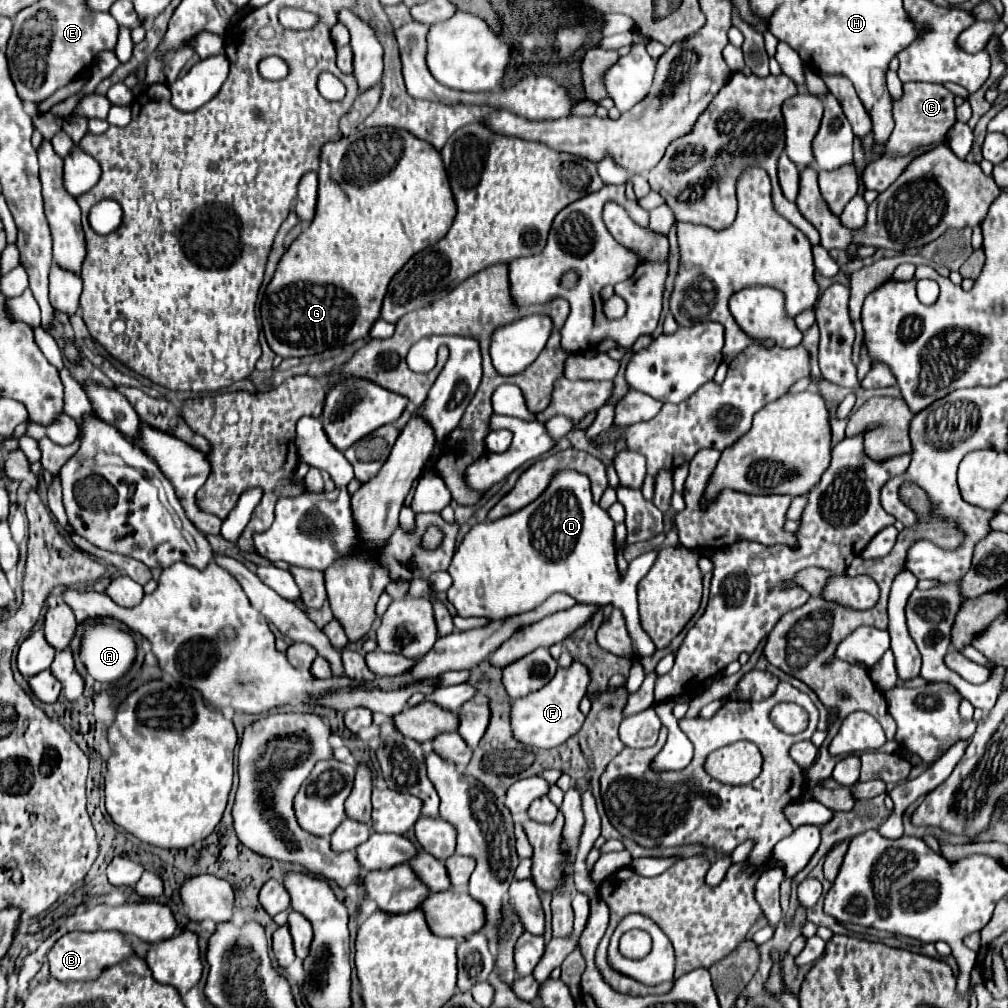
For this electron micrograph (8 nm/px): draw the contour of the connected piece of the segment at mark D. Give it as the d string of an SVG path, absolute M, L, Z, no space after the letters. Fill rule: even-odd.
M561 471L555 475L555 479L551 481L549 489L541 495L541 499L533 501L531 505L523 507L521 511L513 513L513 515L507 515L507 517L501 517L497 521L485 521L485 523L477 523L471 527L471 531L465 535L465 539L461 541L459 549L455 551L453 555L453 561L449 565L449 575L453 577L453 585L451 589L447 591L447 599L449 603L457 609L457 615L461 617L487 617L487 619L499 619L499 617L513 617L517 613L525 613L529 609L535 609L539 607L547 597L551 597L553 593L557 591L563 591L563 593L569 593L571 597L575 597L579 603L595 603L595 605L613 605L613 607L619 607L623 611L623 617L625 617L625 623L627 623L627 631L629 631L629 637L631 637L633 649L636 654L640 656L652 655L656 648L650 637L641 629L641 623L639 623L639 613L637 613L637 583L639 579L651 569L657 553L655 551L649 551L647 557L641 555L637 559L633 559L625 571L625 575L619 573L619 567L617 567L617 559L615 559L615 531L613 531L615 523L609 519L607 511L603 511L599 505L593 503L593 497L591 497L591 489L589 489L589 479L577 471Z

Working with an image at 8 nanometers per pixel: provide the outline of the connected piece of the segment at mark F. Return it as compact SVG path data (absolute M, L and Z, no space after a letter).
M573 661L569 667L559 667L555 677L543 689L533 691L527 697L515 699L511 703L511 727L515 739L533 747L551 749L573 737L585 721L585 715L579 711L579 701L587 693L589 683L589 669L583 663Z

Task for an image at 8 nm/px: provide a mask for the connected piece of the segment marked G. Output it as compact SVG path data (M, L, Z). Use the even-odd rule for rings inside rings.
M371 127L371 129L363 129L357 131L349 137L343 137L339 141L327 143L321 151L321 169L319 169L319 201L317 201L317 213L313 223L297 237L297 241L285 251L275 277L271 279L271 283L267 285L265 297L261 301L261 319L263 319L263 331L267 337L269 347L281 355L281 357L307 357L307 355L315 355L315 353L323 353L327 349L335 349L335 347L343 347L349 345L357 339L363 339L369 335L371 325L379 319L381 315L381 305L383 305L383 297L385 291L389 287L389 281L393 279L393 275L419 251L423 251L425 247L437 243L439 239L443 239L449 231L449 227L453 225L453 219L457 215L457 205L449 187L449 177L445 171L445 165L441 163L441 153L431 145L425 143L423 139L417 139L413 133L405 131L405 129L393 129L393 127Z

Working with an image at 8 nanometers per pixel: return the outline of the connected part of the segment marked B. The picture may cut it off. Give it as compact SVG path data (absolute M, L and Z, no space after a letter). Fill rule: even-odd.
M73 931L63 935L47 953L47 961L51 965L51 975L59 981L91 981L97 979L107 967L123 961L133 953L131 945L117 931L95 931L83 933Z

